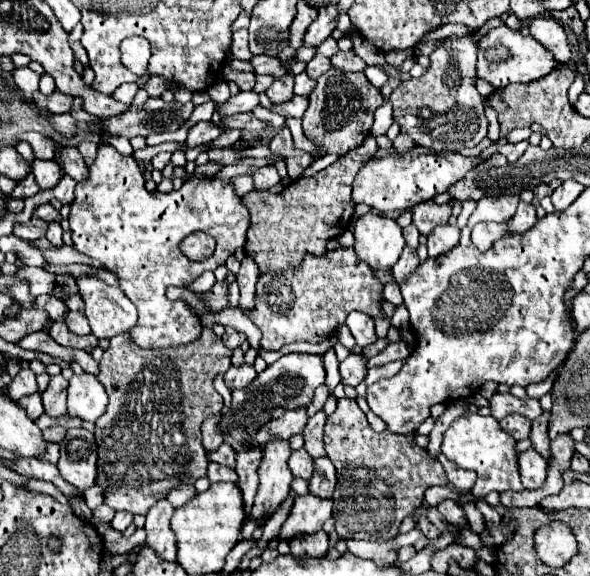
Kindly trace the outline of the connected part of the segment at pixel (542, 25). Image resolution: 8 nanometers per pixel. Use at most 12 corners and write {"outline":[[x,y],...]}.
{"outline":[[533,18],[529,34],[553,52],[559,64],[571,50],[563,26],[553,18]]}

